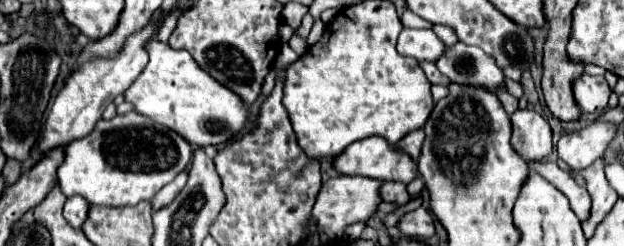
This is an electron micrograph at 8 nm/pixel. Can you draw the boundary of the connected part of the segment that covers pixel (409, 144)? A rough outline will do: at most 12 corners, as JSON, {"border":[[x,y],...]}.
{"border":[[412,131],[398,141],[398,149],[414,161],[422,151],[424,131]]}

